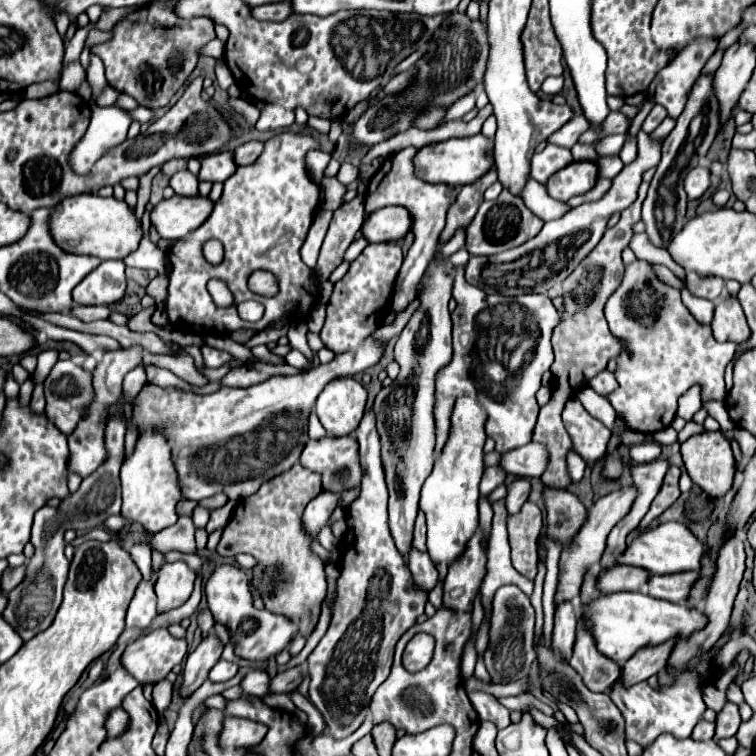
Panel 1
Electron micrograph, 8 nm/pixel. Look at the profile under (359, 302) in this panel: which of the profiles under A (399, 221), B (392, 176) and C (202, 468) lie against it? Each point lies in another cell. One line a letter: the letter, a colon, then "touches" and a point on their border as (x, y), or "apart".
A: touches (382, 241)
B: touches (392, 291)
C: touches (354, 348)

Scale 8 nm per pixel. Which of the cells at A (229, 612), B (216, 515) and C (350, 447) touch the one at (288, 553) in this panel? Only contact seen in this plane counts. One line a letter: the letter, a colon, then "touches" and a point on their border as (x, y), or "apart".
A: touches (284, 616)
B: touches (231, 514)
C: touches (313, 471)

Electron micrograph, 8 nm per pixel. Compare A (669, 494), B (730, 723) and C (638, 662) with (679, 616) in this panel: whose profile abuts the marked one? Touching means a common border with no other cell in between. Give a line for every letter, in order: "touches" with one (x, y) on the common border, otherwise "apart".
A: apart
B: apart
C: touches (647, 646)

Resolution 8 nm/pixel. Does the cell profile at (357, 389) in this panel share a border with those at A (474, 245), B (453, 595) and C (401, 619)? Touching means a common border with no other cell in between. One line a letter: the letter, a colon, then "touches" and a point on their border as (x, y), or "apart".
A: apart
B: apart
C: touches (359, 422)

